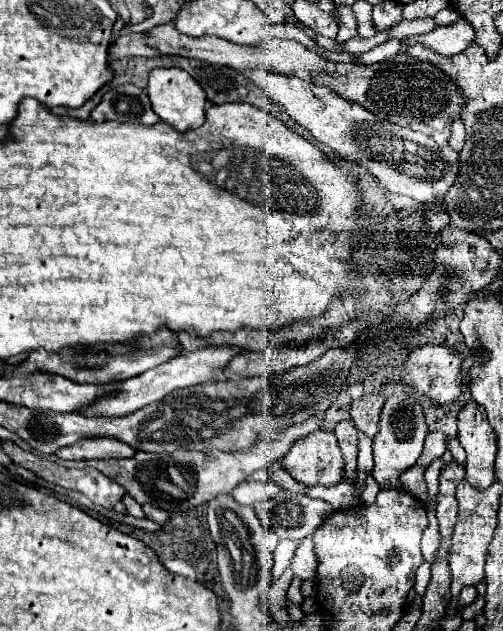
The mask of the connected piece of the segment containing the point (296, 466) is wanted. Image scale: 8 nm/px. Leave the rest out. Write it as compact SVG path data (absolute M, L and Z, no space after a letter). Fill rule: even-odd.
M318 430L304 438L298 438L280 462L292 478L296 478L298 482L302 482L306 486L334 486L334 484L342 482L344 460L342 460L342 452L340 452L334 432Z

